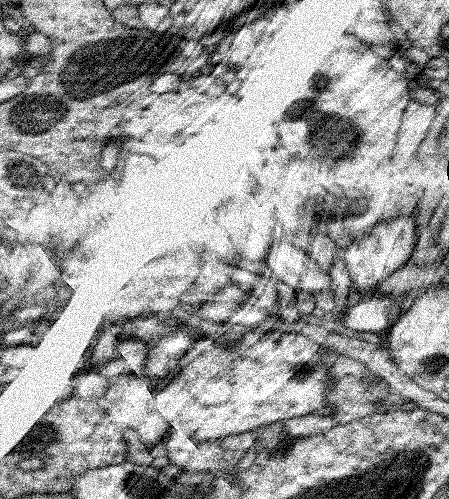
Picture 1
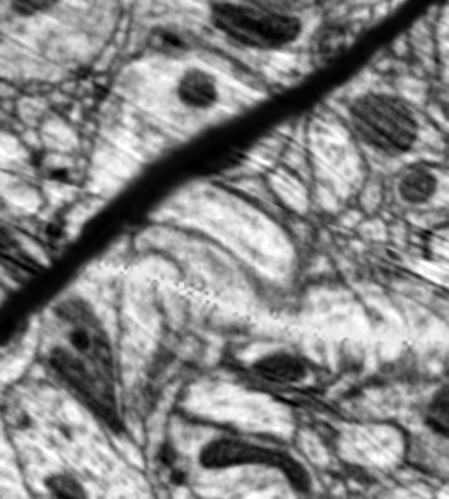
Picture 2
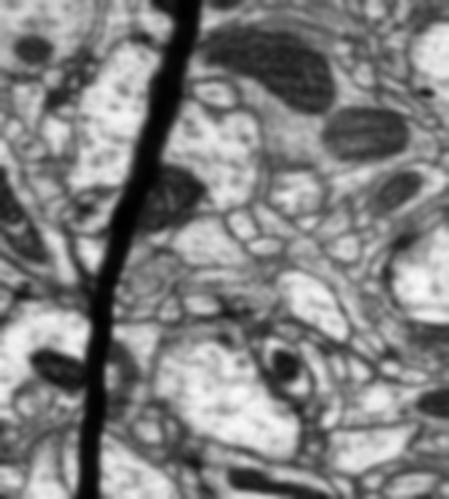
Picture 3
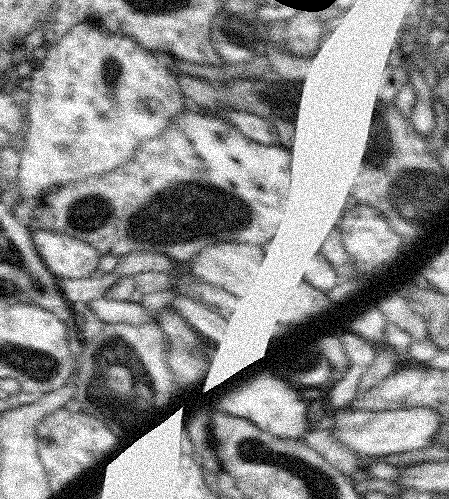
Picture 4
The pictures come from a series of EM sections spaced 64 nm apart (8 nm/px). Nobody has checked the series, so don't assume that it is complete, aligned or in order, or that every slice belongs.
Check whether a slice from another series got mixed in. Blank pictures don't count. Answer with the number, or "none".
none

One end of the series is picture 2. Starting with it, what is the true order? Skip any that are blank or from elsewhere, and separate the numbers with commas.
2, 4, 3, 1

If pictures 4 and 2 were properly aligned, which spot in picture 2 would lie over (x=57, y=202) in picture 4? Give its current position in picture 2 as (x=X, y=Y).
(x=75, y=220)

